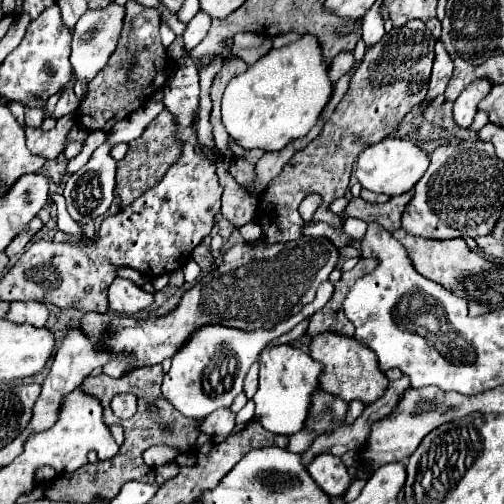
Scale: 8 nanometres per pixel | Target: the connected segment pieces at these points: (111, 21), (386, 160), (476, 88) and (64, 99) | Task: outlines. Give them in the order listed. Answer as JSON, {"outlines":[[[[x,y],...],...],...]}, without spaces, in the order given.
{"outlines":[[[[111,3],[105,9],[85,13],[77,21],[77,25],[73,27],[73,43],[71,43],[71,55],[69,55],[69,61],[71,61],[77,81],[89,83],[107,65],[107,59],[115,51],[119,33],[123,29],[123,15],[125,15],[125,7]]],[[[387,137],[381,143],[369,145],[357,159],[355,165],[355,177],[361,183],[363,189],[369,189],[373,193],[385,193],[389,197],[407,193],[415,187],[415,183],[421,179],[429,165],[429,157],[411,141],[401,141],[395,137]]],[[[487,79],[473,81],[453,103],[453,119],[459,127],[469,127],[477,113],[477,103],[491,91],[491,83]]],[[[67,89],[67,91],[69,91],[69,93],[63,93],[63,95],[61,95],[61,99],[57,101],[57,105],[55,105],[53,113],[51,113],[51,117],[53,117],[53,119],[59,119],[59,117],[63,117],[63,115],[69,115],[69,113],[77,111],[79,101],[77,101],[77,97],[75,97],[73,89]]]]}

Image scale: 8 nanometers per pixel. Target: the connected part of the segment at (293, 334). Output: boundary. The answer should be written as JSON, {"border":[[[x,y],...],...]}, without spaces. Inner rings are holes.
{"border":[[[305,319],[301,323],[299,323],[297,326],[295,326],[291,331],[289,331],[286,334],[283,334],[279,338],[274,339],[270,346],[280,345],[280,344],[288,344],[295,341],[300,340],[305,334],[309,326],[309,319]]]}

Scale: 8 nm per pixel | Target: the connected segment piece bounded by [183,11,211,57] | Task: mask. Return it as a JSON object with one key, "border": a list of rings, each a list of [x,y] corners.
{"border":[[[198,11],[197,15],[187,24],[187,31],[183,35],[183,55],[187,57],[189,51],[197,46],[197,43],[207,35],[211,25],[211,17],[205,15],[203,11]]]}

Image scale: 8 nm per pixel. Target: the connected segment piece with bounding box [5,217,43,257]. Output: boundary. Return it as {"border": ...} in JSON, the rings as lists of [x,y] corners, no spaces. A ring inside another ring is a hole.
{"border":[[[35,217],[9,245],[7,245],[7,249],[5,249],[5,253],[7,253],[7,257],[13,257],[13,255],[17,255],[29,241],[31,241],[31,237],[39,231],[43,227],[43,223],[41,223],[41,219],[39,217]]]}

